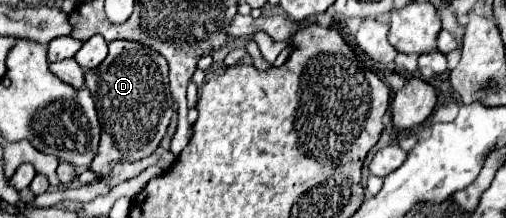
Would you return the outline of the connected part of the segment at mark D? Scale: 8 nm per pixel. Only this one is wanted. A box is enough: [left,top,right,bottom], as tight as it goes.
[85,41,173,177]

